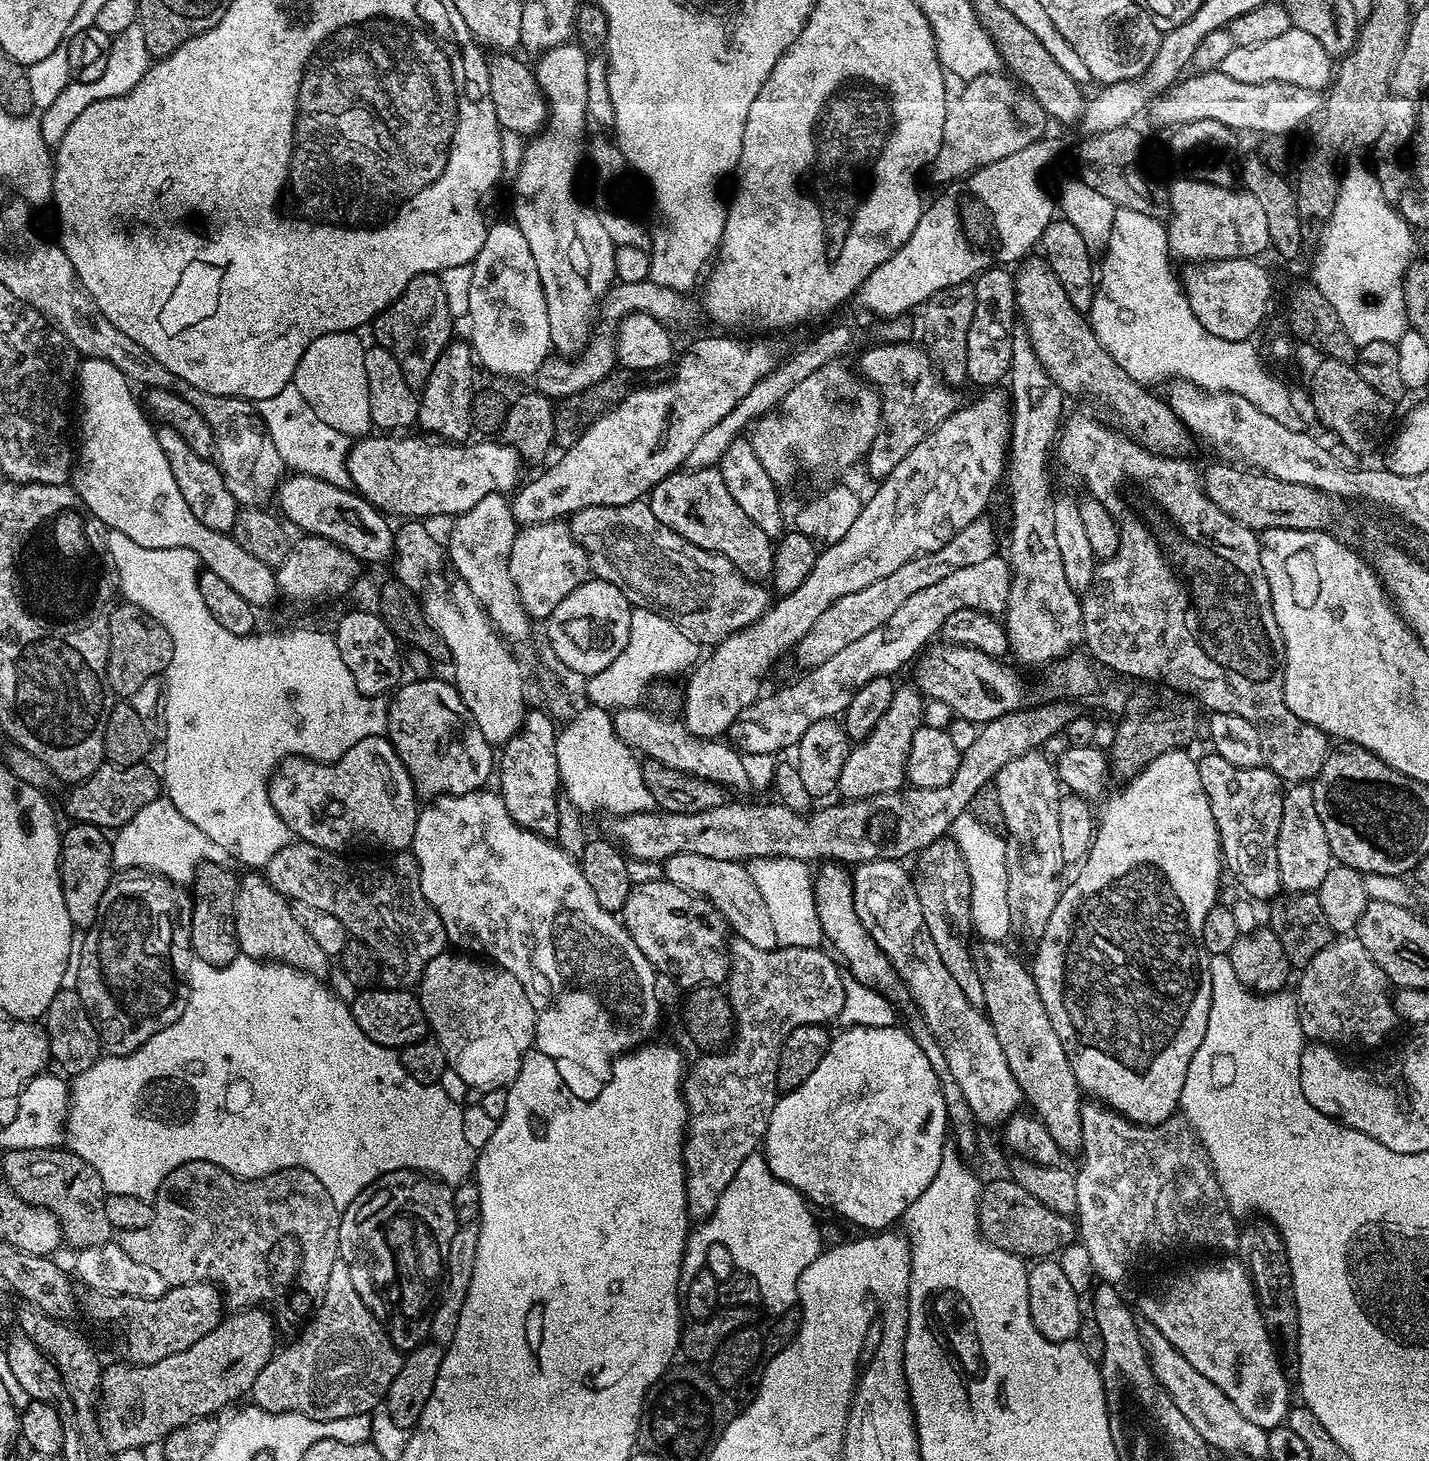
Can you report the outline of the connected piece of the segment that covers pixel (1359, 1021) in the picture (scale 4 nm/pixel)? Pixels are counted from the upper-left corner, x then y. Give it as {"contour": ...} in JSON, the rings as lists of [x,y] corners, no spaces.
{"contour":[[[1334,938],[1314,954],[1299,976],[1300,985],[1294,988],[1294,995],[1300,1006],[1300,1025],[1309,1041],[1376,1048],[1398,1025],[1390,981],[1358,939]]]}

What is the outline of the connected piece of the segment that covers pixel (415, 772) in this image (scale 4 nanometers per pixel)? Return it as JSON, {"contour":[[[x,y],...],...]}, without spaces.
{"contour":[[[428,678],[412,679],[416,680],[410,681],[409,684],[401,683],[395,689],[396,697],[391,697],[386,735],[392,741],[398,758],[402,758],[406,770],[412,776],[417,797],[461,796],[467,792],[481,791],[487,785],[484,783],[494,776],[494,748],[486,742],[486,738],[482,738],[482,730],[478,730],[478,722],[474,722],[470,710],[466,710],[466,702],[462,702],[455,683],[424,680]]]}

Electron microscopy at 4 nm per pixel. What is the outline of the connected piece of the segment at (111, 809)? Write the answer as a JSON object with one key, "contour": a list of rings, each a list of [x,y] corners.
{"contour":[[[103,763],[90,778],[67,789],[68,797],[64,800],[64,808],[76,822],[97,824],[105,830],[117,830],[130,822],[138,810],[147,803],[154,802],[161,795],[160,780],[147,763],[131,764],[125,768],[110,763]]]}

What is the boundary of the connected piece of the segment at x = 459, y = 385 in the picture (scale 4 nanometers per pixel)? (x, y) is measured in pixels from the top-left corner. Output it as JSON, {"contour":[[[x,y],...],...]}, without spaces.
{"contour":[[[453,339],[442,350],[438,362],[434,362],[434,370],[430,370],[430,378],[419,393],[420,409],[416,415],[419,427],[425,433],[435,434],[442,440],[464,442],[473,435],[472,415],[470,406],[472,397],[478,391],[476,384],[477,365],[474,363],[474,353],[467,339]]]}

